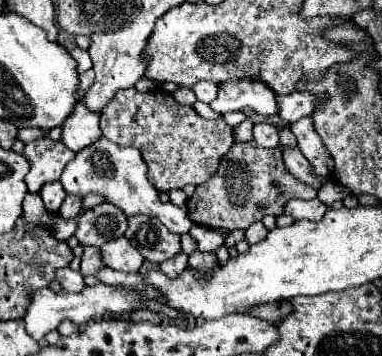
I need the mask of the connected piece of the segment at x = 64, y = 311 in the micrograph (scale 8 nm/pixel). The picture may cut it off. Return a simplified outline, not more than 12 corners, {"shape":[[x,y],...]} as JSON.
{"shape":[[104,284],[82,292],[36,290],[26,330],[44,340],[62,320],[82,326],[150,302]]}

